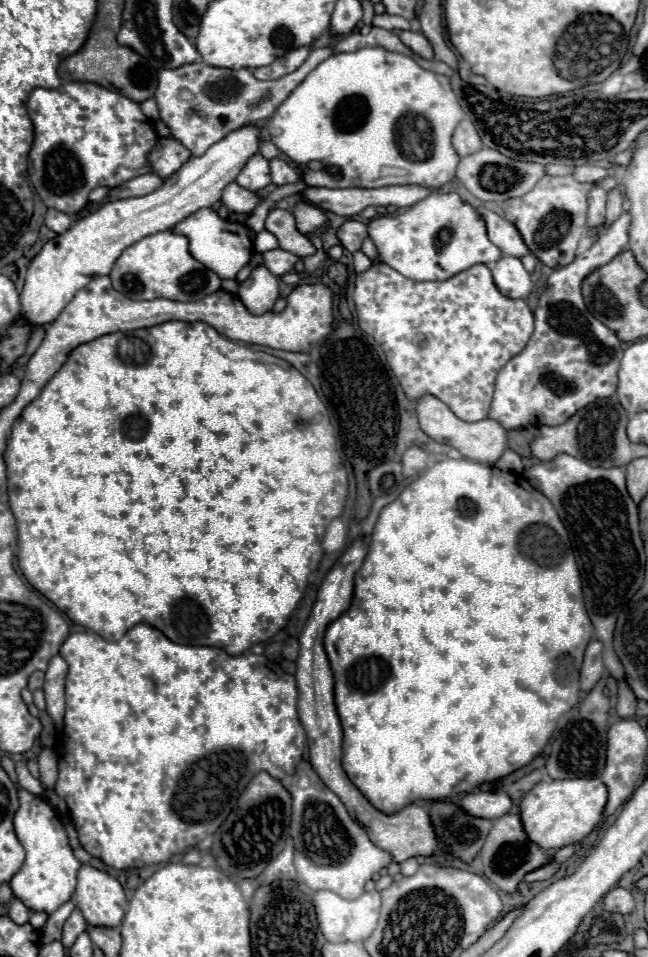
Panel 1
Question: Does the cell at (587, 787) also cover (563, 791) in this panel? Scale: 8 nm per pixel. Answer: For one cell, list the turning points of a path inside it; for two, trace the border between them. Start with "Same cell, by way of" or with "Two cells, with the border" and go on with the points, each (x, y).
Same cell, by way of (575, 788)

